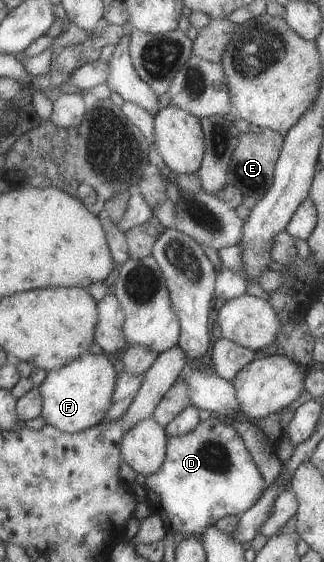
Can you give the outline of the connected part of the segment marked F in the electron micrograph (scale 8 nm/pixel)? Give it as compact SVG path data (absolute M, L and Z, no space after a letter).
M90 351L82 353L79 358L56 371L47 372L44 383L38 386L42 397L42 417L48 425L70 434L104 422L112 405L118 372L115 358L109 357L105 352L93 354Z

